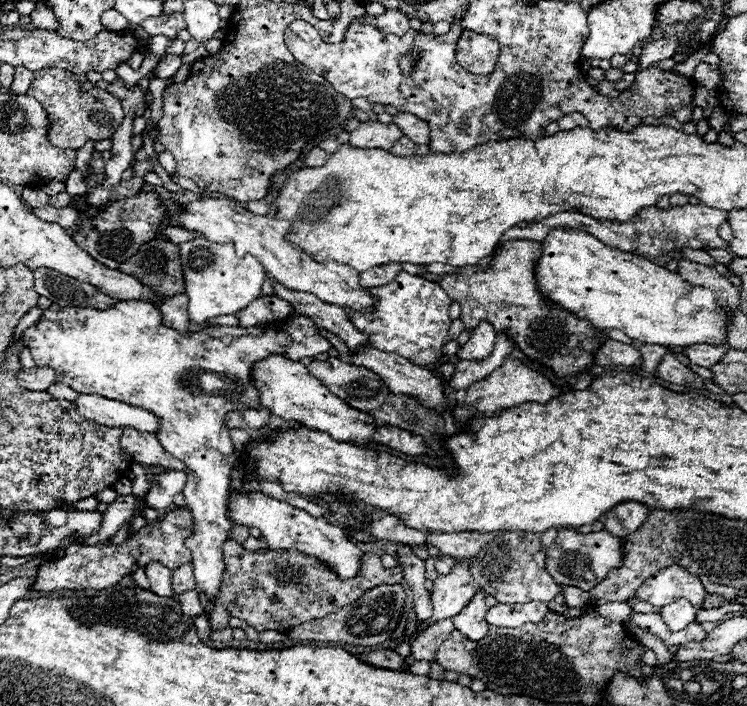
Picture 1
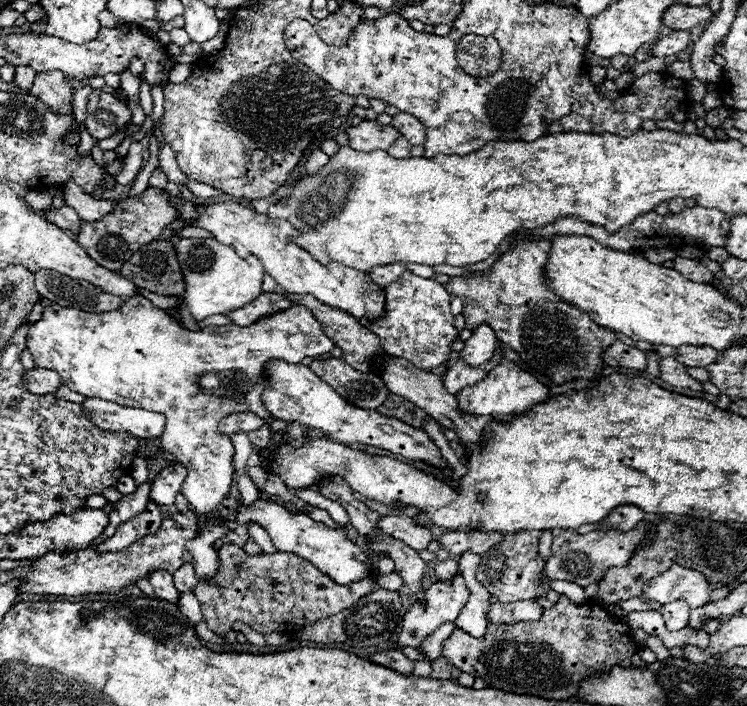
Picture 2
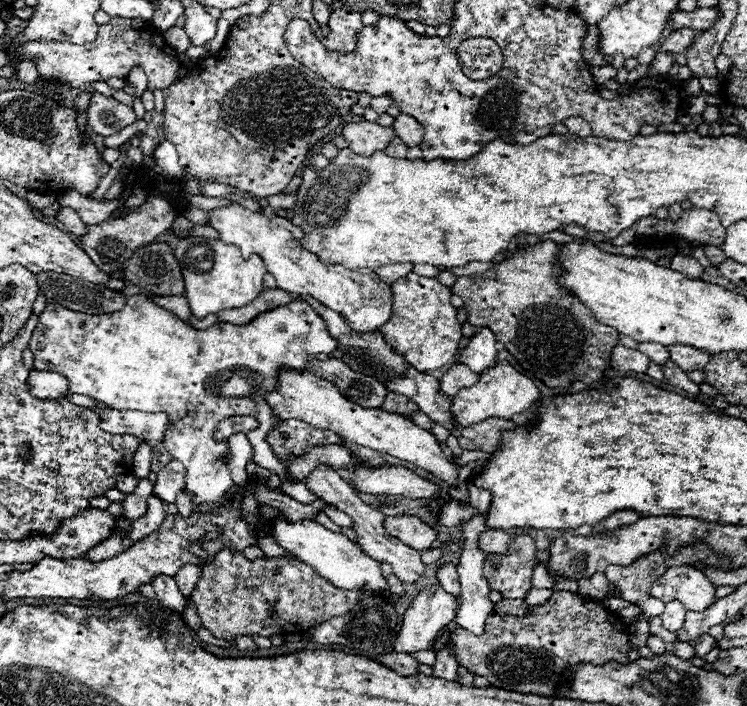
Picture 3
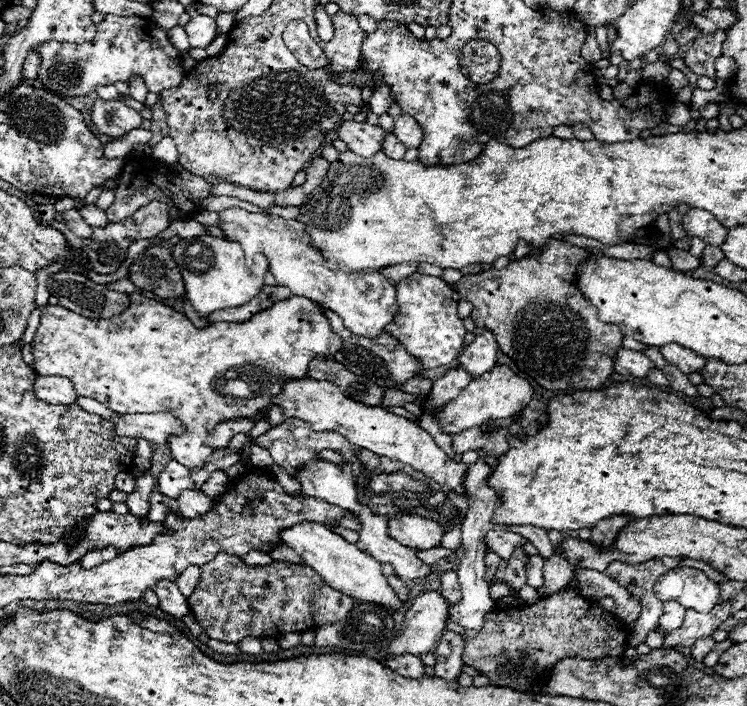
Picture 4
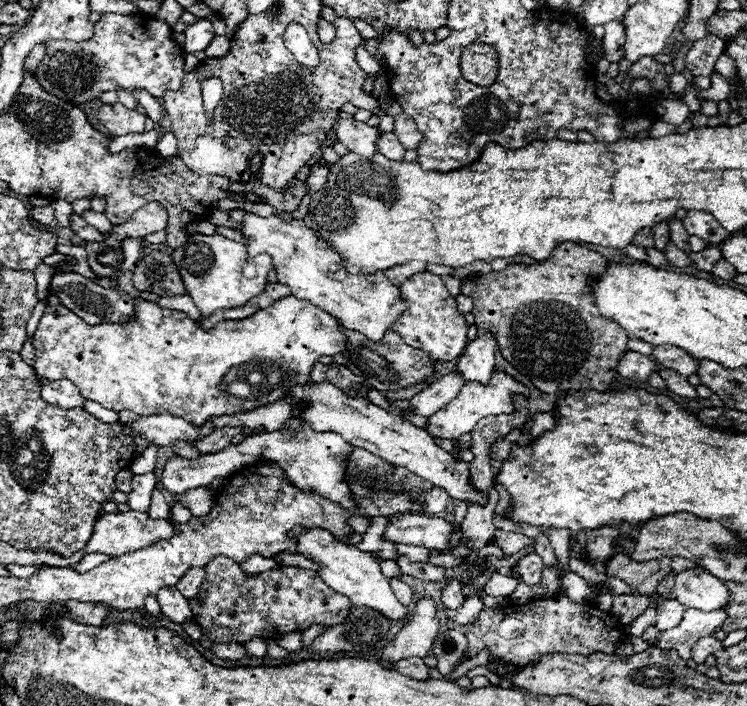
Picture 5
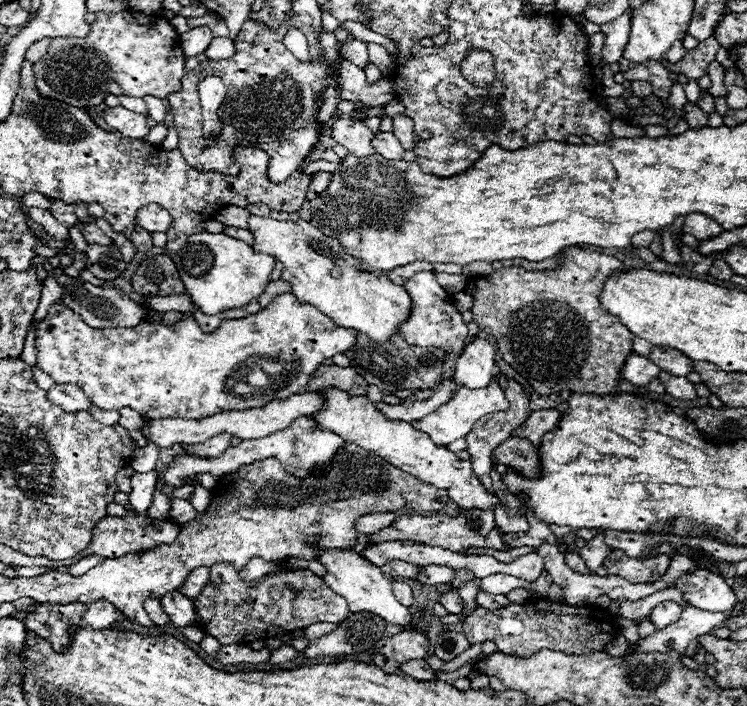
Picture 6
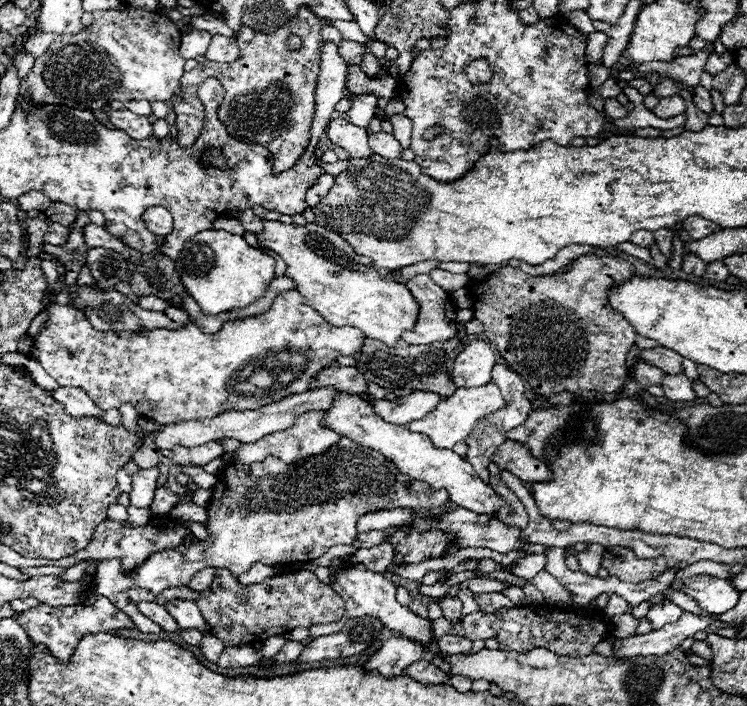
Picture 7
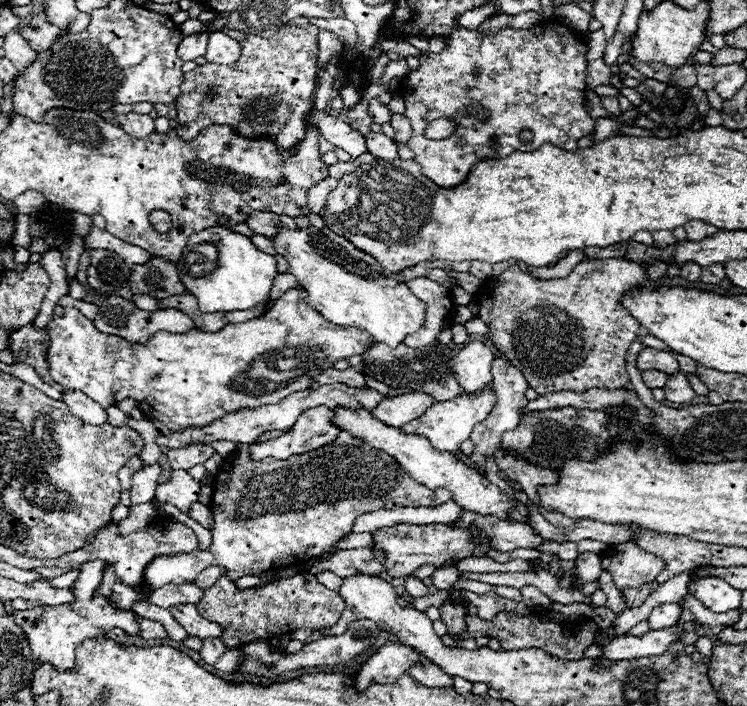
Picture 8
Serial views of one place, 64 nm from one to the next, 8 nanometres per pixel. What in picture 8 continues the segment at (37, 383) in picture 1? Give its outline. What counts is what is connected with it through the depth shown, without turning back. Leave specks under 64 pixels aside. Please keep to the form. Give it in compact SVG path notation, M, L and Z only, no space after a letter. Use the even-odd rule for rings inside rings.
M68 390L64 394L64 400L62 400L70 412L74 416L78 416L80 420L84 420L86 424L92 424L92 426L102 426L108 422L108 414L102 406L98 406L98 402L94 402L92 398L88 398L86 394L78 392L78 390Z

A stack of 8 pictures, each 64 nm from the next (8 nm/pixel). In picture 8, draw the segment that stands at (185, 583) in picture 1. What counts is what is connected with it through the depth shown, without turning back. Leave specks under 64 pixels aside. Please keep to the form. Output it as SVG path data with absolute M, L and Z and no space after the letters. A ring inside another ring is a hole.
M210 566L210 568L204 570L202 574L198 574L198 578L194 580L194 584L200 586L202 590L206 590L206 588L214 586L214 582L218 582L218 578L220 578L222 574L226 574L226 570L222 570L220 566Z

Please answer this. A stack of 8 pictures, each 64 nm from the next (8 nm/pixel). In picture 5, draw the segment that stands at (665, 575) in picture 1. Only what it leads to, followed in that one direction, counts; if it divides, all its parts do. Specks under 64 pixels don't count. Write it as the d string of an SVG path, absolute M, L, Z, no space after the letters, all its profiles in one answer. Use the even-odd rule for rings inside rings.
M704 568L684 570L676 576L668 574L658 584L656 592L664 598L678 600L686 608L698 608L704 612L726 608L730 596L726 584Z

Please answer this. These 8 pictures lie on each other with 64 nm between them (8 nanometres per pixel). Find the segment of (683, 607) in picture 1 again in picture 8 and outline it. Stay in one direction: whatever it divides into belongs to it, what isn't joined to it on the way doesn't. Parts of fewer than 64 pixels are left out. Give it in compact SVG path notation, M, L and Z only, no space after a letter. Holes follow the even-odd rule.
M666 604L652 610L648 624L652 630L662 630L662 628L674 626L676 620L678 620L678 604Z

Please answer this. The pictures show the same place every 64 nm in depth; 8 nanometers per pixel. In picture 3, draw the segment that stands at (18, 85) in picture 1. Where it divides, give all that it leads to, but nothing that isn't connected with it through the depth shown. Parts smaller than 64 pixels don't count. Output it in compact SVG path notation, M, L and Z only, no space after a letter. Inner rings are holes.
M22 60L18 64L18 70L16 70L16 78L22 80L22 82L36 82L38 80L38 70L36 70L36 64L32 60Z

